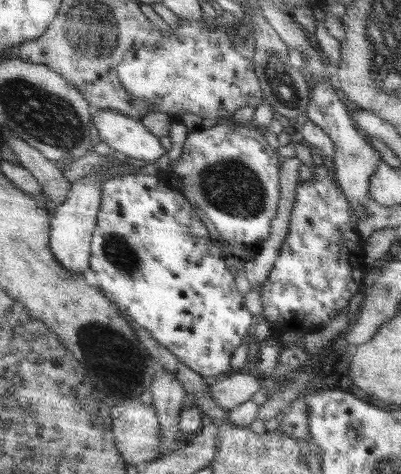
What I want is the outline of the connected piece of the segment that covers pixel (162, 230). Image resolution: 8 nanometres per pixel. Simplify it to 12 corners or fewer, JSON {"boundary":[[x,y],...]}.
{"boundary":[[167,177],[102,183],[90,269],[191,371],[249,333],[221,248]]}

